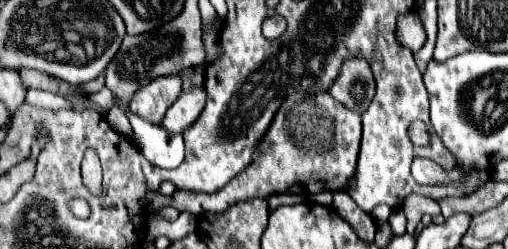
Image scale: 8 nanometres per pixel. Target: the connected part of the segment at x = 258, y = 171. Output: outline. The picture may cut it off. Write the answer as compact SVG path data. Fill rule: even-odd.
M328 91L320 93L290 93L280 109L276 111L268 131L258 143L258 149L252 157L252 163L240 171L224 189L218 189L216 193L194 193L194 191L174 191L170 197L164 197L158 191L148 191L144 195L142 205L148 209L148 213L154 213L162 207L174 207L178 211L186 211L192 215L200 213L220 213L224 207L234 205L240 199L252 199L252 197L270 197L274 193L296 193L296 195L308 195L308 193L318 193L322 189L326 191L342 191L344 185L352 179L352 173L356 171L356 161L358 161L358 149L360 149L360 135L362 135L362 121L360 115L346 109L342 103L332 99Z

